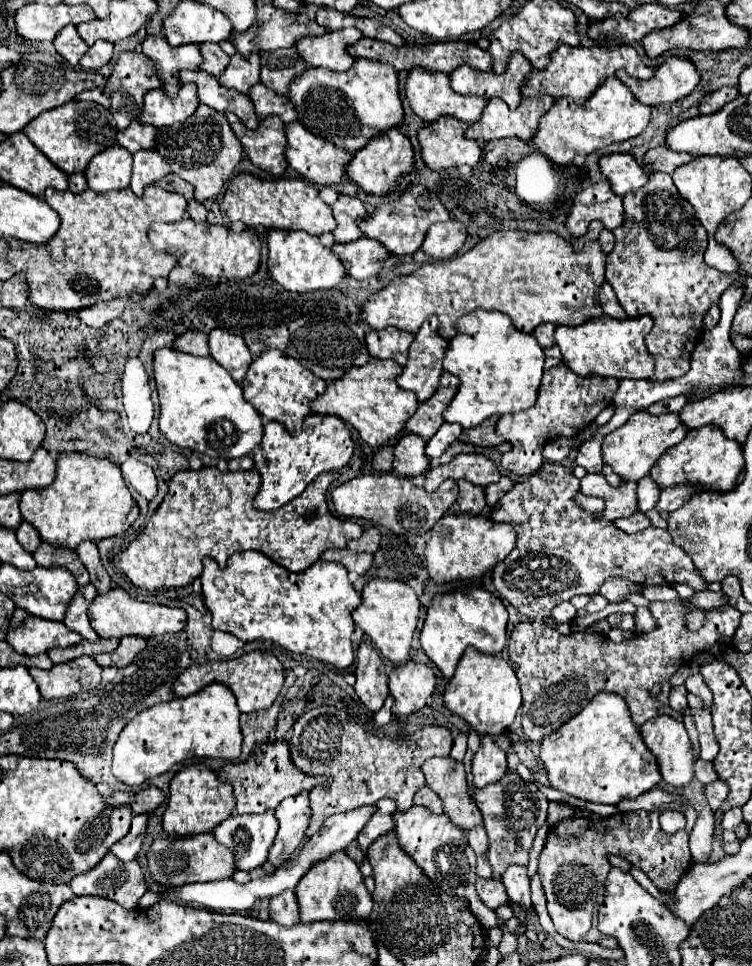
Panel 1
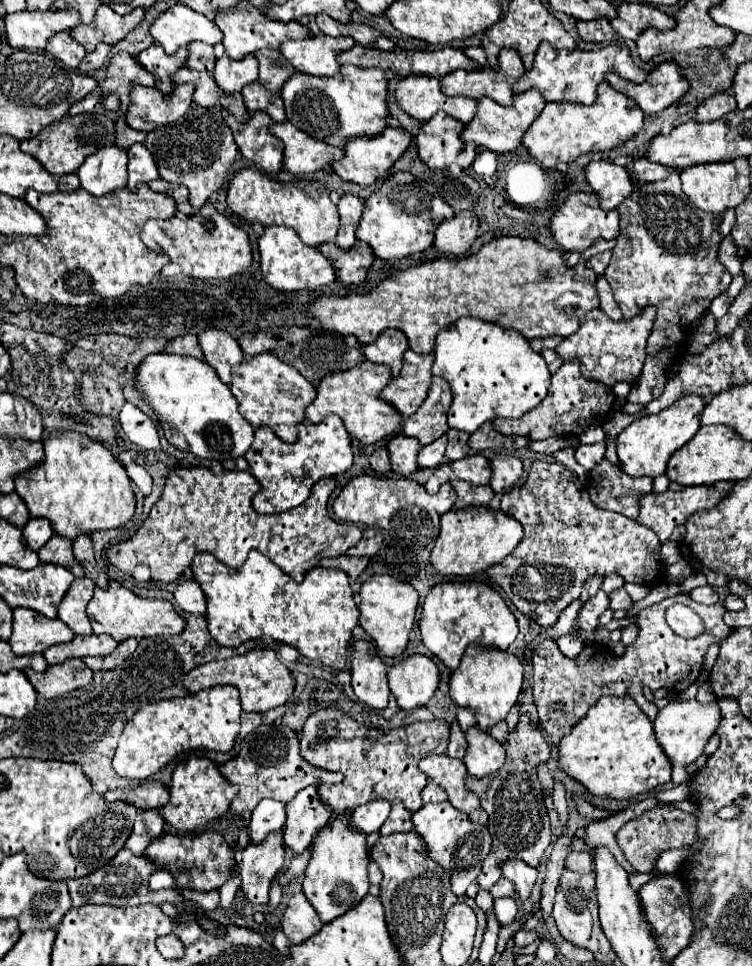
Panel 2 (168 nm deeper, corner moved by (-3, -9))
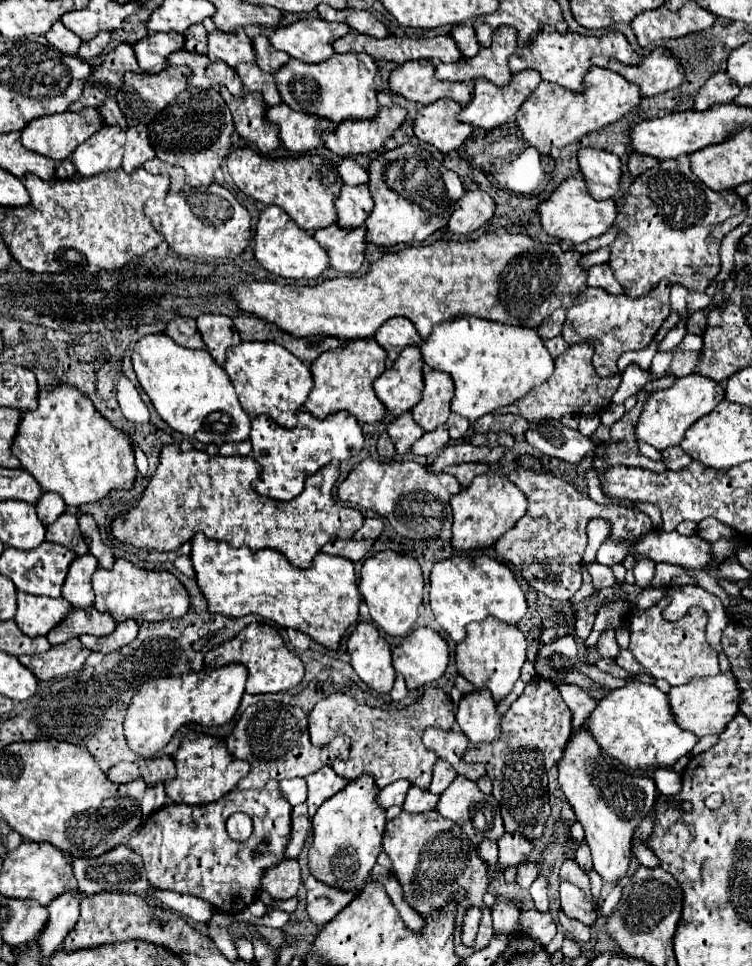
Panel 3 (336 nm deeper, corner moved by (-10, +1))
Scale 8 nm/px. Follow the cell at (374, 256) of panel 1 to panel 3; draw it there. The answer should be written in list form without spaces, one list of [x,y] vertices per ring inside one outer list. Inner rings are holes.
[[[336,223],[314,231],[314,239],[330,257],[330,267],[340,273],[356,273],[364,263],[364,227],[342,229]]]

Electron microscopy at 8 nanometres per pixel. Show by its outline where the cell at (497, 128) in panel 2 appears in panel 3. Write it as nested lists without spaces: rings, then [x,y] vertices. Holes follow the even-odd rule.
[[[524,69],[520,73],[514,73],[512,81],[504,87],[498,87],[482,77],[474,79],[474,97],[468,105],[462,107],[462,111],[458,113],[458,121],[468,123],[472,127],[480,127],[480,129],[494,129],[494,127],[504,125],[508,119],[512,119],[516,115],[522,101],[526,101],[526,97],[530,97],[530,93],[538,87],[540,79],[542,77],[538,77],[538,73],[534,69]]]

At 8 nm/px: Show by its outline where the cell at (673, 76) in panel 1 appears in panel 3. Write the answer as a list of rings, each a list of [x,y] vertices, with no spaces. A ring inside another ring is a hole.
[[[656,47],[650,55],[644,57],[640,65],[624,65],[610,57],[594,57],[592,65],[620,73],[624,79],[638,85],[644,97],[676,89],[684,81],[684,71],[680,63],[664,47]]]

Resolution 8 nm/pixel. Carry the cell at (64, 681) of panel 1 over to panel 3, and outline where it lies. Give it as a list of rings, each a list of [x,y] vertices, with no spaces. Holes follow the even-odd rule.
[[[70,639],[62,645],[52,647],[48,653],[36,653],[36,655],[20,655],[20,663],[28,667],[38,679],[48,681],[52,677],[74,673],[76,669],[82,669],[86,657],[90,655],[90,649],[86,649],[80,639]]]

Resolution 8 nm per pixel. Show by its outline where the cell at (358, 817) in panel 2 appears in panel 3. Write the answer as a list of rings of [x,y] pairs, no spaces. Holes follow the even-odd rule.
[[[398,779],[398,781],[386,785],[384,789],[380,789],[376,801],[378,801],[378,805],[384,807],[384,809],[388,809],[388,807],[392,807],[392,805],[402,805],[408,789],[410,789],[410,781]]]

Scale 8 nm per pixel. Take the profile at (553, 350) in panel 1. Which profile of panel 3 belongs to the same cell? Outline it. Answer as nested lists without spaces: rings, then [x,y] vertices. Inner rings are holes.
[[[558,335],[558,337],[552,337],[552,339],[546,339],[544,341],[544,345],[546,345],[546,349],[550,351],[550,355],[552,357],[558,357],[560,353],[564,353],[566,351],[566,347],[568,347],[568,343]]]

